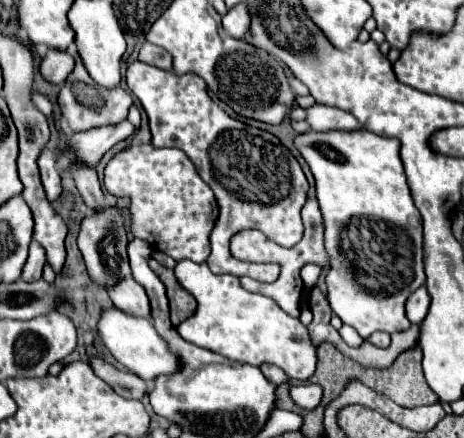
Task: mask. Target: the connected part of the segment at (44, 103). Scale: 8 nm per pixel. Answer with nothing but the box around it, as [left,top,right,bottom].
[32,93,54,119]

